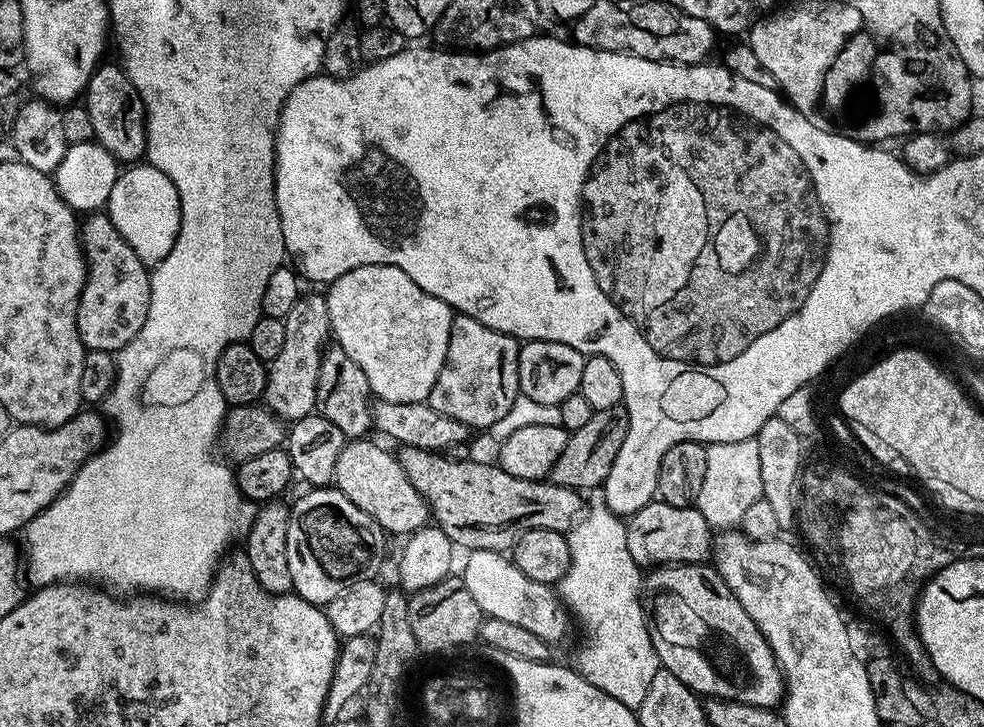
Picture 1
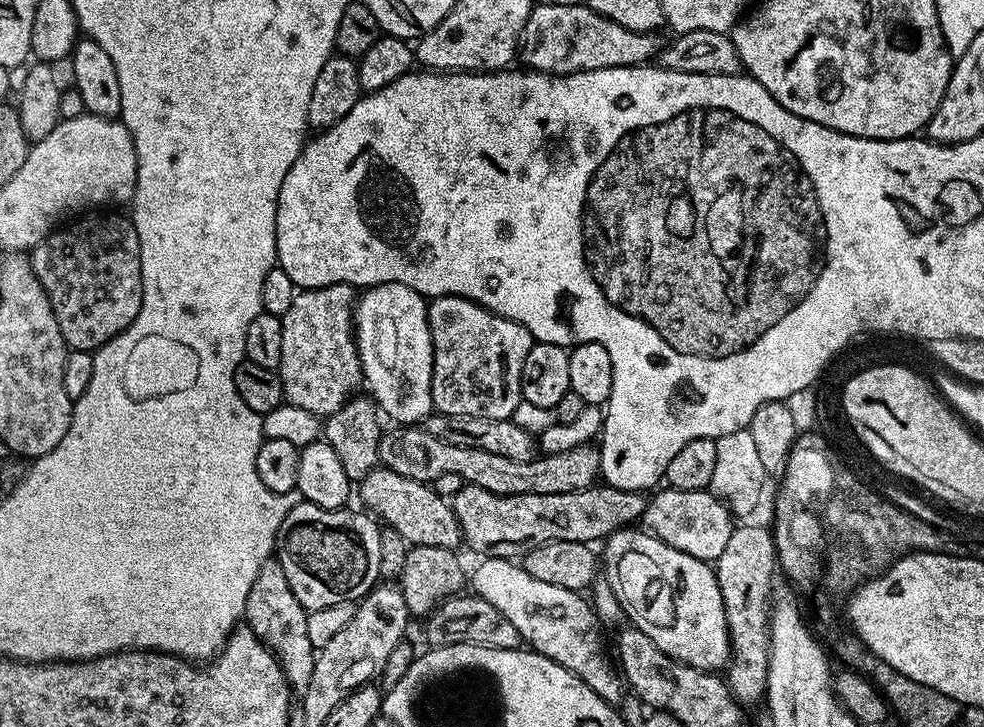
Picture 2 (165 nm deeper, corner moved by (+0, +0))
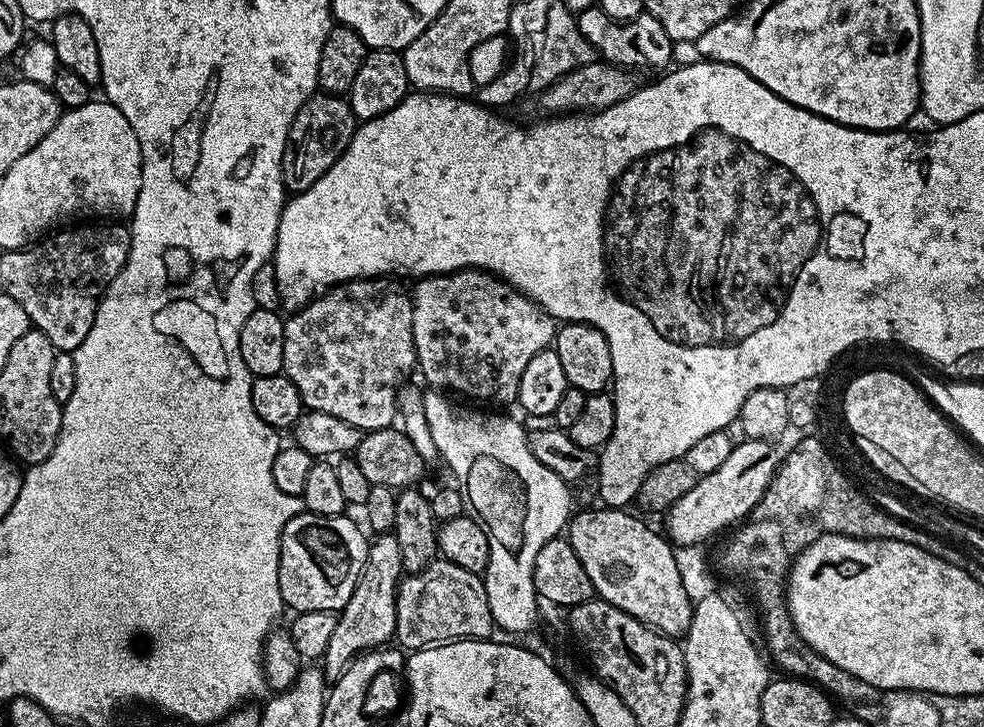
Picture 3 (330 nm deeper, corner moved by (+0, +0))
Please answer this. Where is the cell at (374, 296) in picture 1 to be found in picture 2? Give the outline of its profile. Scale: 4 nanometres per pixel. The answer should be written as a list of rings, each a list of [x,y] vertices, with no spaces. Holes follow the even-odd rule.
[[[379,284],[359,293],[354,305],[354,331],[360,365],[364,371],[363,383],[376,401],[377,409],[400,426],[416,426],[433,415],[432,371],[434,370],[434,346],[428,325],[428,300],[405,284]]]

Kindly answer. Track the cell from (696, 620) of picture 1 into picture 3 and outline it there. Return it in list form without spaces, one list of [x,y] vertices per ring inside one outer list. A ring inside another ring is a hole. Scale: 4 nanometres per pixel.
[[[596,506],[593,512],[579,512],[571,517],[566,538],[570,546],[574,546],[578,562],[582,562],[586,574],[590,574],[590,582],[594,586],[596,596],[607,604],[618,606],[635,620],[655,628],[664,636],[683,637],[691,624],[694,604],[682,588],[682,579],[678,576],[675,566],[673,545],[661,533],[660,537],[654,529],[647,528],[638,517],[631,516],[628,510],[621,510],[616,506]]]

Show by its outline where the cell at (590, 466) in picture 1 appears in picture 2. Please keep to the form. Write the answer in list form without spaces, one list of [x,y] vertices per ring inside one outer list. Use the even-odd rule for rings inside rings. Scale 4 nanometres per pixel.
[[[396,426],[393,432],[385,431],[380,437],[380,464],[402,474],[402,478],[431,485],[442,474],[458,474],[465,484],[482,486],[499,496],[522,494],[566,494],[591,488],[600,476],[600,450],[595,443],[574,446],[563,454],[540,454],[530,462],[514,462],[486,450],[470,450],[470,446],[450,446],[442,438],[434,438],[422,426]]]

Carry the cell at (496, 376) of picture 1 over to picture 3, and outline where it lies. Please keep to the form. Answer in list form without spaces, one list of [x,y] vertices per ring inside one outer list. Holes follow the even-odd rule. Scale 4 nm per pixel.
[[[465,270],[462,272],[447,272],[444,276],[425,276],[415,281],[416,292],[412,296],[412,333],[414,334],[414,346],[416,347],[416,362],[418,372],[424,375],[424,380],[428,383],[429,389],[453,394],[457,392],[460,396],[465,396],[468,400],[477,400],[477,405],[488,406],[484,404],[513,404],[517,403],[520,394],[520,383],[522,382],[522,373],[530,363],[530,358],[538,354],[546,347],[549,347],[555,341],[557,321],[552,319],[552,315],[543,308],[541,304],[536,303],[528,296],[522,295],[517,288],[501,280],[499,276],[491,276],[489,272],[477,272],[475,270]]]

